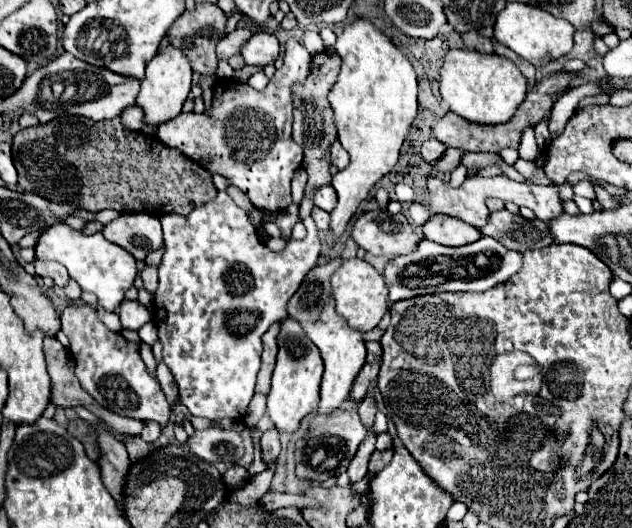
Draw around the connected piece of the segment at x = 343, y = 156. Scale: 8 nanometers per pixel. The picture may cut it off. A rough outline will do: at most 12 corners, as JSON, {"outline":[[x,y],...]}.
{"outline":[[338,140],[332,144],[332,164],[338,170],[348,166],[348,152]]}

